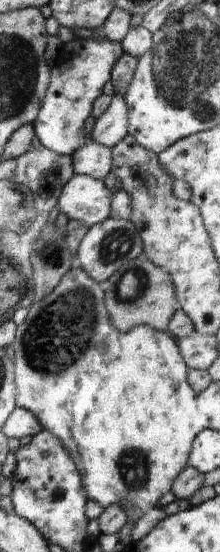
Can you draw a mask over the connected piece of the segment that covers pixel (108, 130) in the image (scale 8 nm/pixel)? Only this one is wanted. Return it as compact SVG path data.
M113 95L106 112L95 120L91 140L111 148L129 133L128 123L128 109L124 98Z

